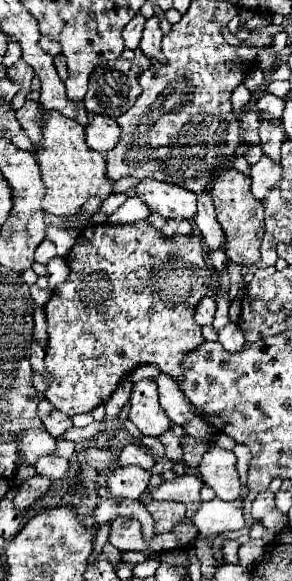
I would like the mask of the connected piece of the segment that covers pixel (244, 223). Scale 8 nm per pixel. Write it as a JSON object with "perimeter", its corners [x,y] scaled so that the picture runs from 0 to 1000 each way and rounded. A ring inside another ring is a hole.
{"perimeter":[[[777,293],[729,313],[723,341],[743,361],[743,379],[757,382],[771,406],[784,410],[784,427],[771,430],[784,448],[839,458],[880,454],[894,413],[908,403],[908,382],[901,382],[901,351],[860,334],[860,306],[818,293]]]}

